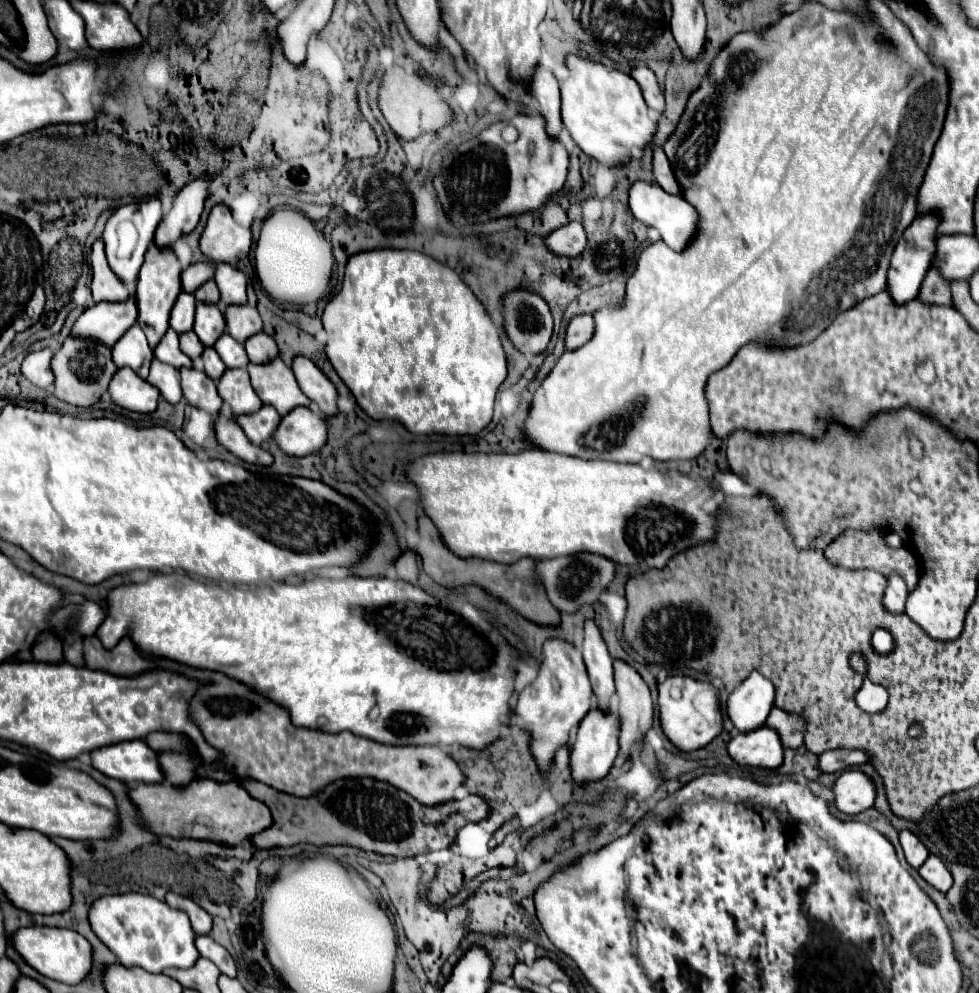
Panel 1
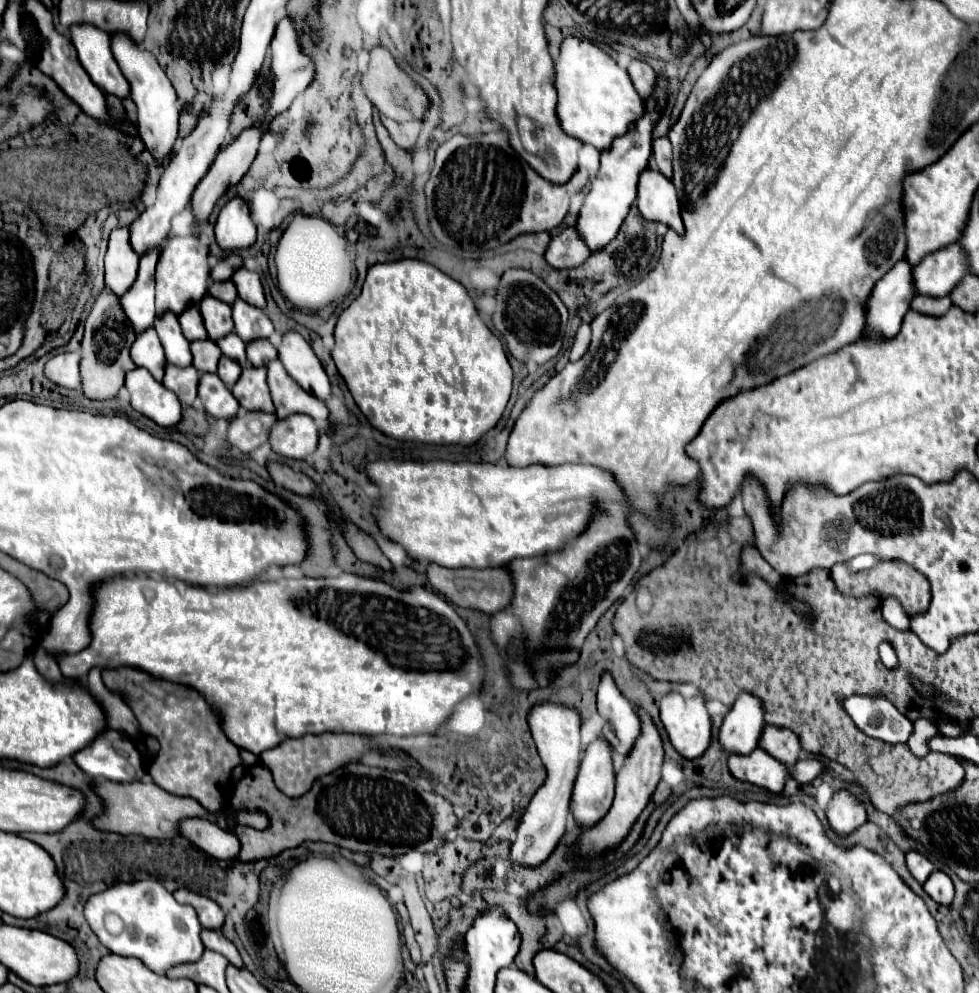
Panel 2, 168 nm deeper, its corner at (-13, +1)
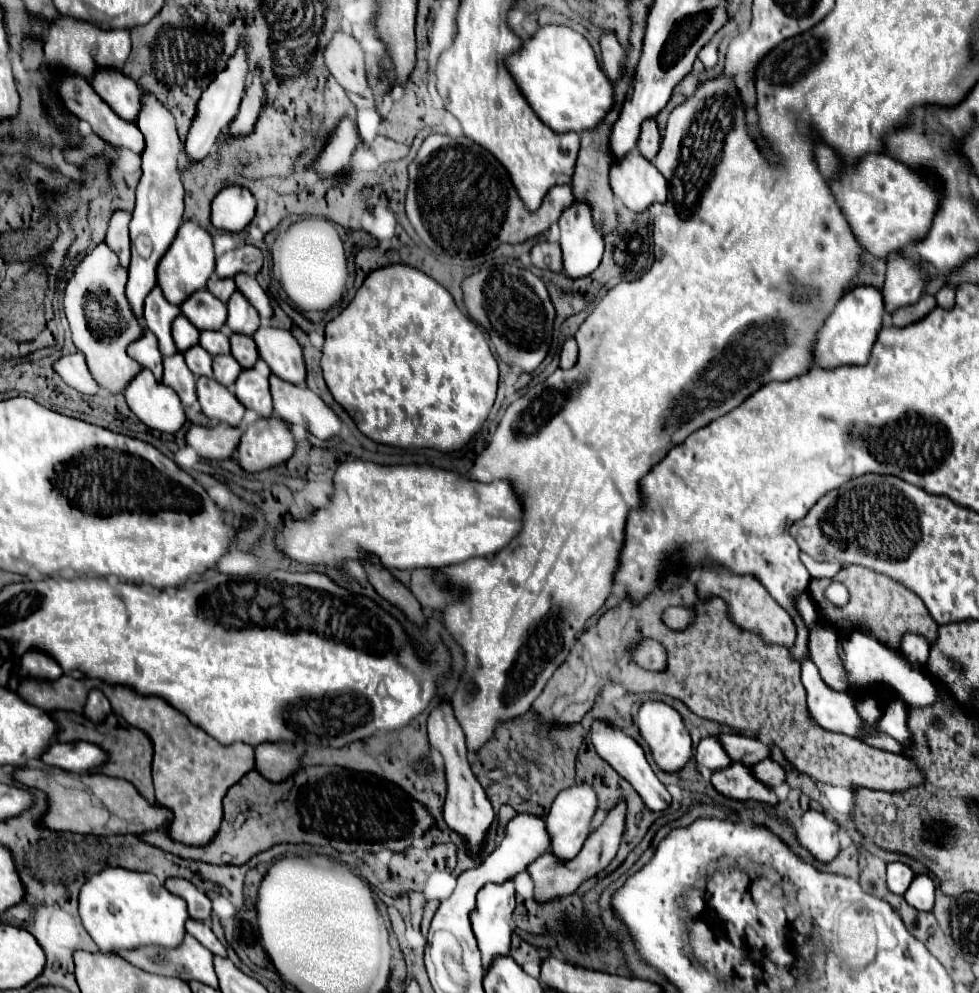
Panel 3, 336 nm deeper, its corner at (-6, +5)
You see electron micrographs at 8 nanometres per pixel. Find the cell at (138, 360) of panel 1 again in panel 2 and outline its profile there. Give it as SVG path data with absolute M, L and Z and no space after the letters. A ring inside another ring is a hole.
M154 327L146 329L144 333L140 333L136 337L130 355L132 355L132 361L138 367L148 369L156 381L162 381L164 367L166 367L166 359L164 359L164 351L162 351L158 333L156 333Z

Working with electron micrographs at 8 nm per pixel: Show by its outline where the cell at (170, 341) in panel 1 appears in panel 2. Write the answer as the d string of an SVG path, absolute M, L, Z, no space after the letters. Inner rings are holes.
M164 315L164 319L156 319L154 323L164 353L166 361L178 367L190 367L192 365L192 353L190 353L190 341L184 337L182 327L178 323L176 315Z

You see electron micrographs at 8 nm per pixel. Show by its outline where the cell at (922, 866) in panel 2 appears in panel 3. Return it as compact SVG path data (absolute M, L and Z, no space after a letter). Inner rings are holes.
M889 863L887 865L887 889L895 895L903 895L913 881L913 871L903 863Z

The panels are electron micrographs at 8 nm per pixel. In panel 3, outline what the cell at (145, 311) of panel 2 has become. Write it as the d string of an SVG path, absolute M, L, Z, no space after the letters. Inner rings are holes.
M143 95L143 111L137 119L137 127L145 137L143 159L143 177L137 187L137 205L131 219L131 265L127 295L133 307L133 313L143 321L143 299L157 283L157 265L169 245L173 243L177 229L183 221L183 185L181 185L181 139L177 135L173 115L153 97Z

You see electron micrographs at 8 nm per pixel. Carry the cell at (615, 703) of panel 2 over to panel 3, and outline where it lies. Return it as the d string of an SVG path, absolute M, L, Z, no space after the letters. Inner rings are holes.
M595 721L593 727L591 727L591 743L595 747L595 751L625 779L633 785L633 789L637 791L637 795L641 797L641 801L645 803L645 807L649 811L655 811L655 813L661 813L665 811L669 805L671 805L671 795L669 791L665 789L665 785L657 779L657 775L653 773L653 769L649 767L647 759L645 759L645 753L641 749L641 745L631 739L629 735L625 735L621 729L615 729L615 727L609 727L605 721Z

